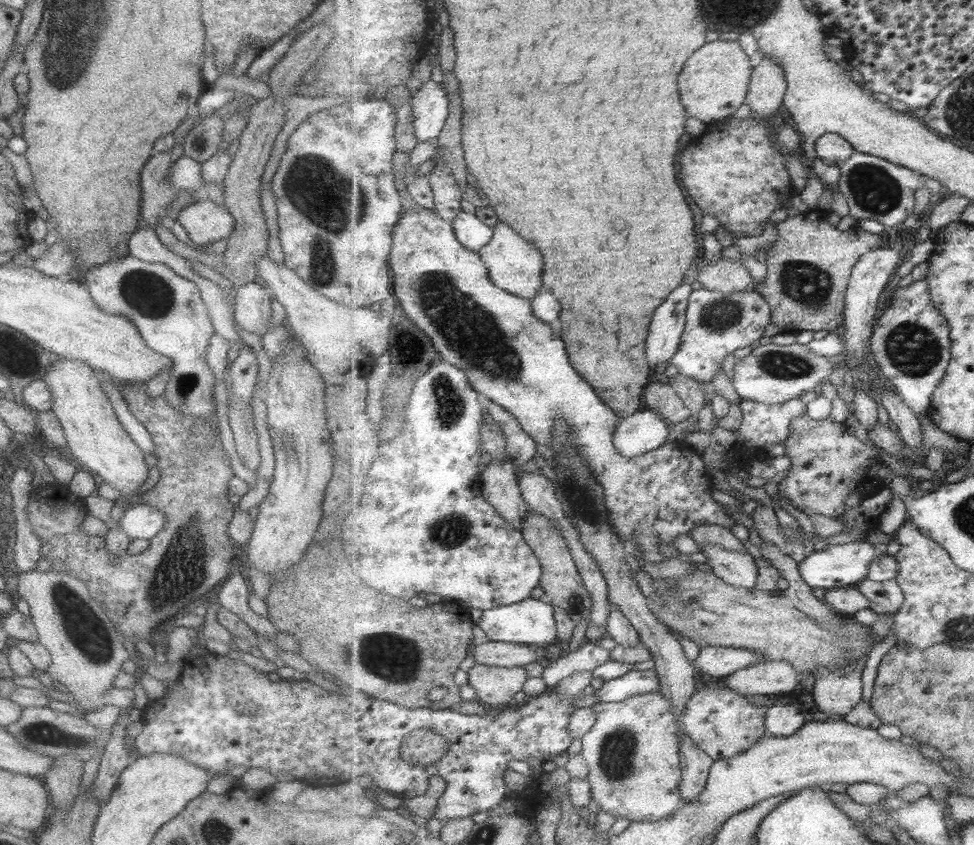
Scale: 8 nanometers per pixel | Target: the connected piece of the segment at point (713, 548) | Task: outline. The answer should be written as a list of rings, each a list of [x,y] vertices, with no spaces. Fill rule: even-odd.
[[[701,544],[699,551],[707,557],[711,570],[731,586],[752,589],[759,580],[759,566],[753,556],[725,550],[717,544]]]

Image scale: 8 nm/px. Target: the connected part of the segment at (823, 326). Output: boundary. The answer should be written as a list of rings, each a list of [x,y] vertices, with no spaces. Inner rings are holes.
[[[819,210],[789,217],[785,222],[777,224],[779,237],[773,243],[773,249],[767,252],[767,277],[754,288],[768,299],[772,306],[772,324],[781,333],[796,334],[801,330],[812,330],[819,336],[839,328],[844,322],[848,287],[856,262],[871,250],[884,246],[881,234],[869,233],[858,226],[853,230],[840,231],[826,219],[827,213]]]

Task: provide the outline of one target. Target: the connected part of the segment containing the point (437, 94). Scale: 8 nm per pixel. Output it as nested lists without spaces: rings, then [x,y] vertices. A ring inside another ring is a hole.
[[[431,79],[424,82],[414,94],[410,106],[417,140],[437,141],[450,115],[450,100],[444,85]]]

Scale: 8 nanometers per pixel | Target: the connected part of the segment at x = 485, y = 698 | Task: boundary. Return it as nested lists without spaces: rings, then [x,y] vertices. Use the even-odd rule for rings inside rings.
[[[476,664],[468,672],[469,684],[476,689],[478,701],[487,708],[513,705],[513,696],[527,682],[525,667],[505,668]]]

